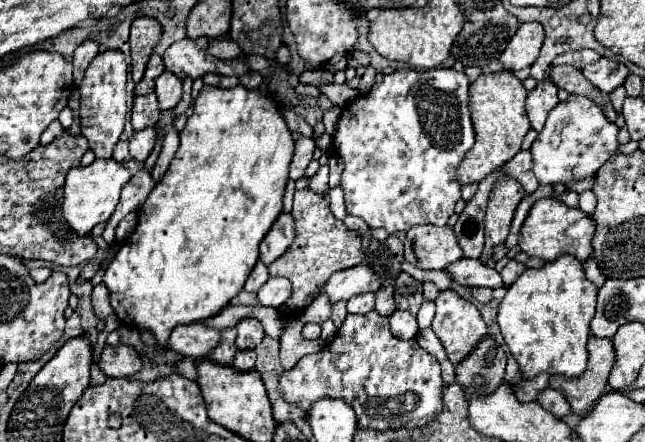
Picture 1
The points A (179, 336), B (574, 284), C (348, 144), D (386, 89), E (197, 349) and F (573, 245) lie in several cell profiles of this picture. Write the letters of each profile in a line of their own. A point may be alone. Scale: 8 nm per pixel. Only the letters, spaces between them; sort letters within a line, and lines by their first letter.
A E
B
C D
F

